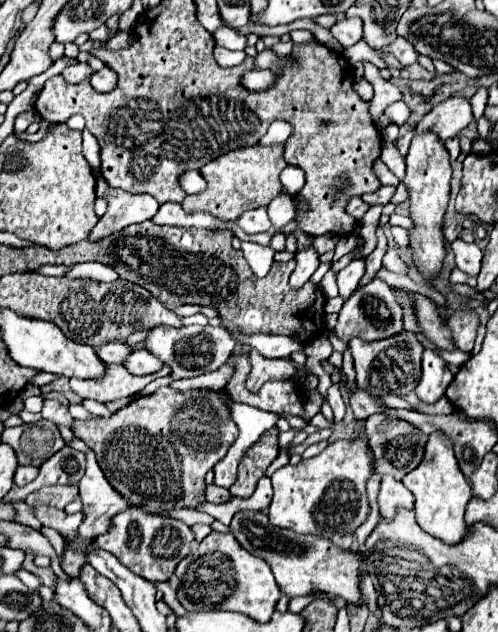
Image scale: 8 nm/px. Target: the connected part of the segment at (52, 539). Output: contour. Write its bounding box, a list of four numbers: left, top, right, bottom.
[40,527,66,562]

